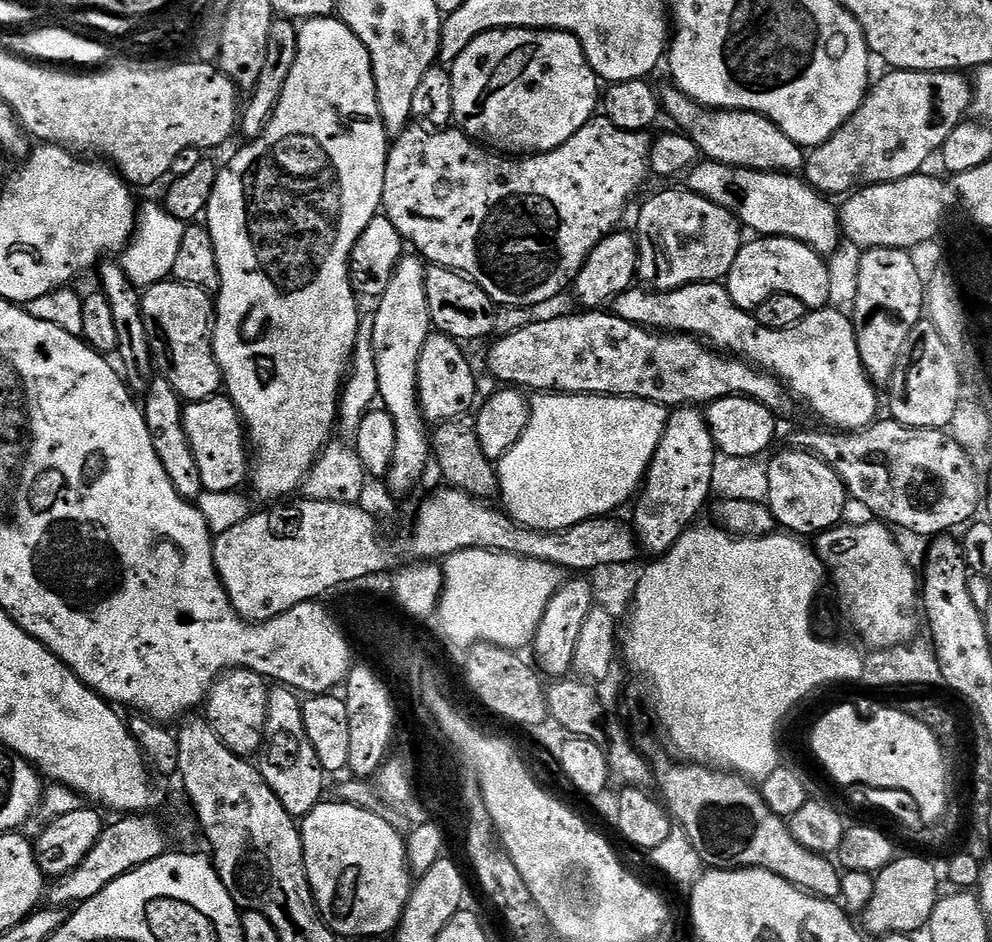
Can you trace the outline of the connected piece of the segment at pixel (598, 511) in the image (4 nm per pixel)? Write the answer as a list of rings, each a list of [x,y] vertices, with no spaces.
[[[536,394],[531,397],[530,411],[528,413],[528,425],[526,430],[522,434],[522,438],[518,438],[518,442],[514,442],[514,446],[508,451],[500,461],[498,461],[498,468],[500,468],[500,496],[504,499],[502,503],[503,511],[507,512],[509,516],[518,524],[525,524],[528,528],[541,528],[544,532],[558,532],[561,528],[568,528],[571,524],[577,524],[578,522],[588,521],[592,519],[601,519],[611,515],[616,508],[622,504],[629,502],[635,497],[635,494],[639,491],[641,484],[645,476],[649,465],[652,463],[653,455],[656,453],[658,442],[661,441],[662,434],[664,433],[664,427],[668,421],[670,412],[669,409],[664,408],[660,404],[655,404],[649,400],[639,400],[638,398],[630,398],[629,396],[593,396],[591,394]]]

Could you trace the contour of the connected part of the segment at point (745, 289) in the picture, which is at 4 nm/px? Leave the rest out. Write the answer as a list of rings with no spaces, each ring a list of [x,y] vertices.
[[[766,236],[763,238],[752,238],[752,240],[743,245],[734,258],[734,266],[730,266],[726,277],[726,287],[730,298],[739,306],[755,310],[766,298],[774,294],[794,294],[806,305],[809,310],[824,310],[829,307],[828,299],[832,296],[832,272],[828,269],[829,261],[818,255],[809,244],[803,244],[797,240],[791,240],[785,236]]]

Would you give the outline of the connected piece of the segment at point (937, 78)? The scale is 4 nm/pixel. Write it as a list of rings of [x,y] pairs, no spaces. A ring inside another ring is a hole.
[[[959,71],[885,73],[869,87],[857,112],[828,141],[807,153],[802,176],[817,192],[829,198],[843,197],[863,176],[863,183],[869,185],[923,173],[924,163],[943,149],[946,138],[972,108],[973,85]]]

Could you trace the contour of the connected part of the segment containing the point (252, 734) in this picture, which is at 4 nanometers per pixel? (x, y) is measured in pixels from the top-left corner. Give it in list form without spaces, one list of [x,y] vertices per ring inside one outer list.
[[[234,668],[223,673],[212,683],[206,697],[206,723],[220,741],[236,756],[245,758],[261,751],[266,726],[268,689],[265,677],[250,668]]]

